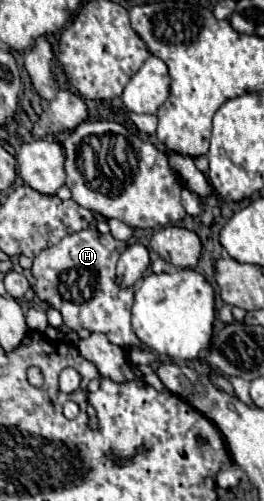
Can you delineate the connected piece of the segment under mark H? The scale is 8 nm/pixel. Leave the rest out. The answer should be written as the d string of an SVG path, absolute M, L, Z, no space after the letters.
M84 229L72 235L66 235L58 245L44 249L32 265L32 275L36 279L36 295L40 301L48 303L50 307L58 309L64 317L64 329L68 331L80 331L88 329L90 333L104 333L110 343L130 349L130 347L140 347L138 337L130 329L130 309L132 309L132 299L134 299L134 289L120 287L116 283L116 261L120 253L128 245L124 241L114 239L112 235L102 235L96 229Z

